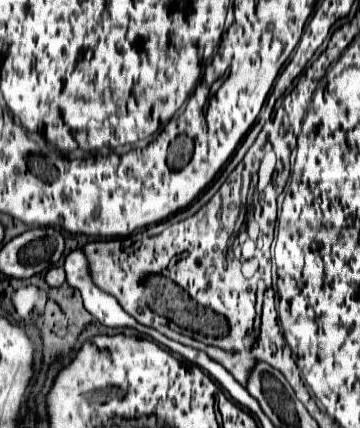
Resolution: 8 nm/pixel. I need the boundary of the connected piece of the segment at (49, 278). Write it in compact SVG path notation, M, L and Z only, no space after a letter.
M52 267L52 269L46 273L44 281L46 281L48 285L52 285L52 287L60 287L60 285L64 283L64 269L62 269L62 267Z

